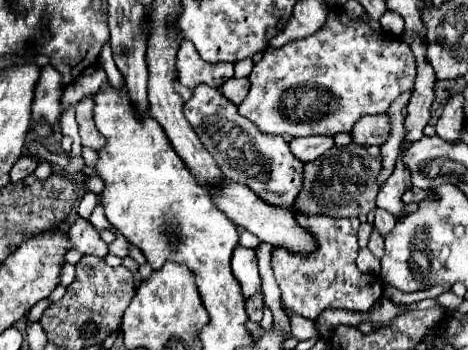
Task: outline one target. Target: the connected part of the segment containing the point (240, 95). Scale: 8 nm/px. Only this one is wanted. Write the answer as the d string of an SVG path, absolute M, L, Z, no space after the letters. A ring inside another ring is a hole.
M230 78L226 80L222 86L220 86L220 92L234 104L242 104L248 96L248 88L250 88L250 82L248 78Z

